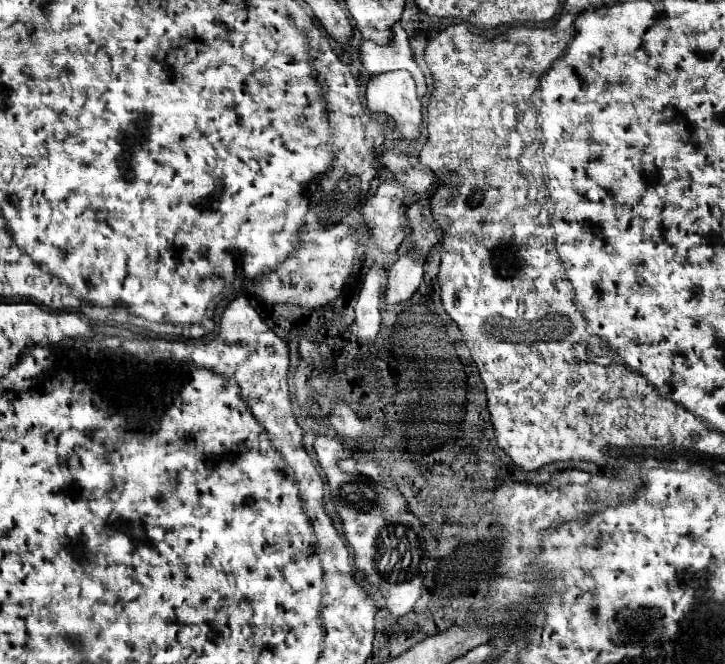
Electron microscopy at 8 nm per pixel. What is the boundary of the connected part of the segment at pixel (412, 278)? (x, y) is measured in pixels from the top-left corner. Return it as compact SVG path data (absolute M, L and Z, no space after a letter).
M410 253L402 255L388 271L388 285L386 285L386 303L396 305L408 301L420 287L424 277L424 263L416 261Z

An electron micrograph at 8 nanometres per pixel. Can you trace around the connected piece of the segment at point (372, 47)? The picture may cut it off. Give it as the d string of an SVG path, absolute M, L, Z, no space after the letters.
M396 23L392 27L392 33L394 33L394 39L386 47L380 47L380 45L376 45L372 41L362 41L360 61L362 61L364 69L370 75L388 73L388 71L394 71L394 69L406 69L406 71L410 71L414 75L418 95L424 97L424 93L426 93L424 73L420 71L420 67L414 61L414 55L412 55L410 45L408 45L408 35L400 27L400 23Z

